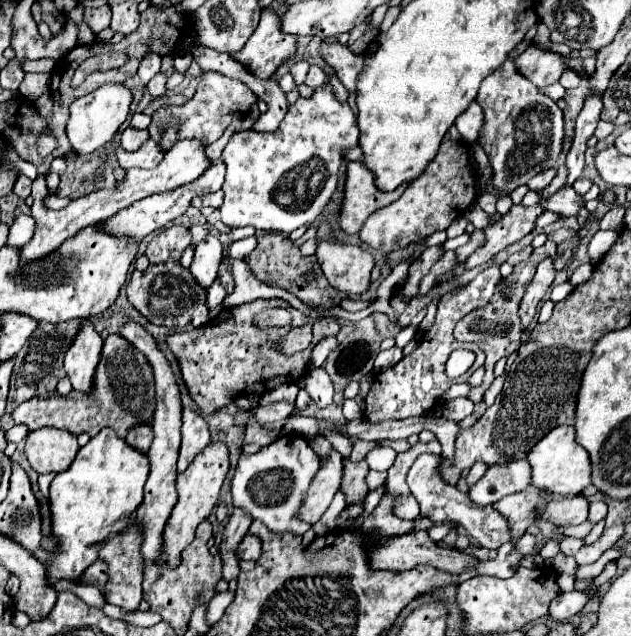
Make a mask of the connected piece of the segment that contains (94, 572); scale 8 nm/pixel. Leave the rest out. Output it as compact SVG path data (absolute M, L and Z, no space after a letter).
M99 559L93 565L89 565L85 569L85 573L79 577L79 583L95 585L101 591L103 597L105 597L105 581L107 581L107 577L105 577L105 563L99 561Z

